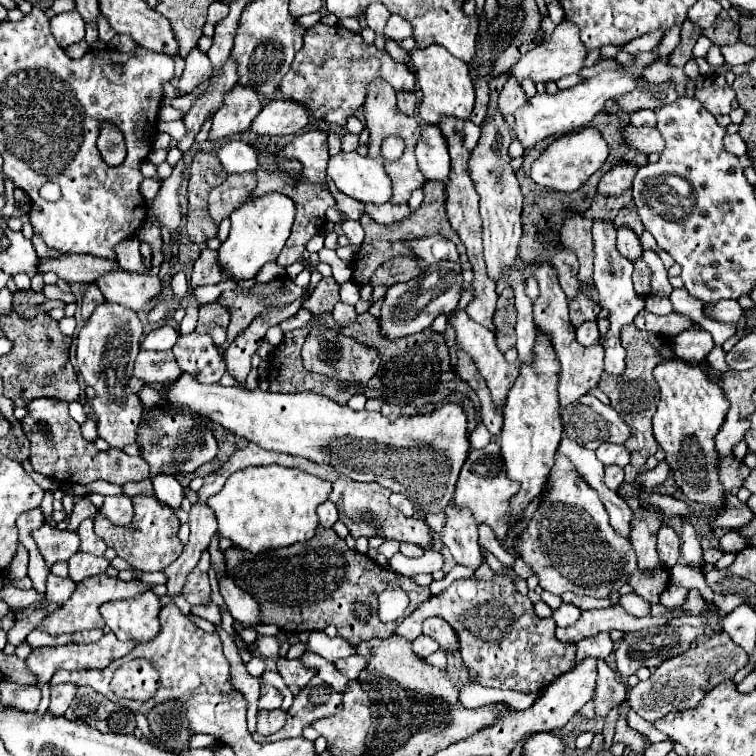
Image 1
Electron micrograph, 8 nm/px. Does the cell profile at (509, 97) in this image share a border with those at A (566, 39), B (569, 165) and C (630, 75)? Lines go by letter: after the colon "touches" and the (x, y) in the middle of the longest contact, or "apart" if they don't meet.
A: touches (514, 77)
B: apart
C: touches (522, 105)

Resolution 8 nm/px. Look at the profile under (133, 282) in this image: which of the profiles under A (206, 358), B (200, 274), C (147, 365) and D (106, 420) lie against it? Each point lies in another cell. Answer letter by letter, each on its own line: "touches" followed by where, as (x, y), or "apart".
A: apart
B: apart
C: apart
D: touches (122, 304)

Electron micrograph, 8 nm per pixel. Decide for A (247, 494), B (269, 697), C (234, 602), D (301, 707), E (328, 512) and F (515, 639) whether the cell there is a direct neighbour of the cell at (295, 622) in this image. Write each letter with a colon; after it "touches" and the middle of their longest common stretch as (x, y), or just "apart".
A: touches (276, 548)
B: apart
C: touches (247, 592)
D: apart
E: touches (325, 526)
F: touches (417, 607)

